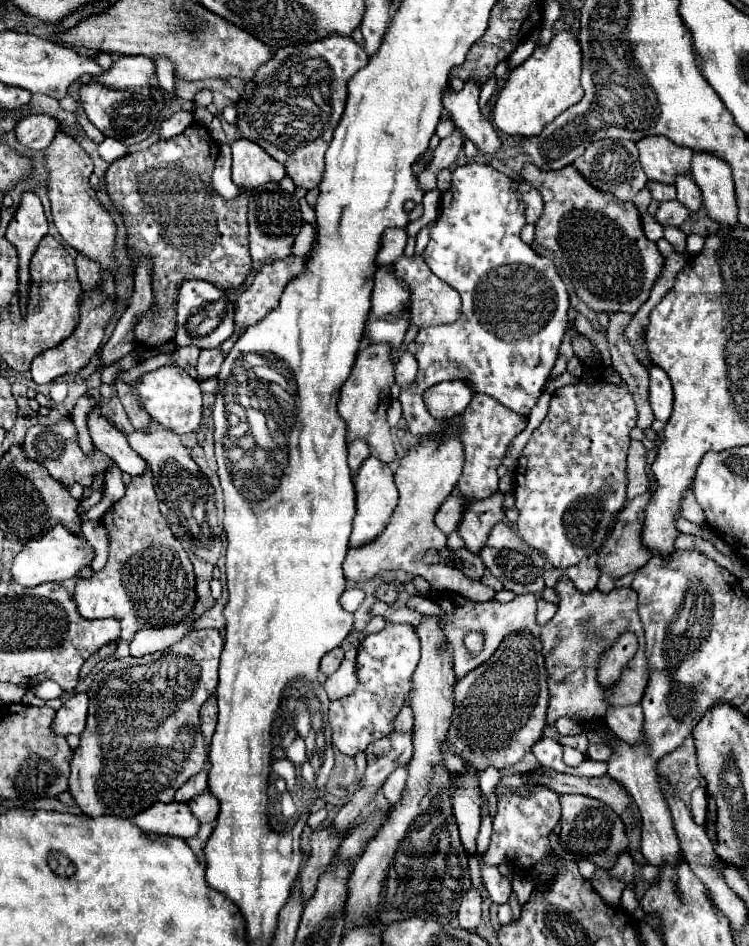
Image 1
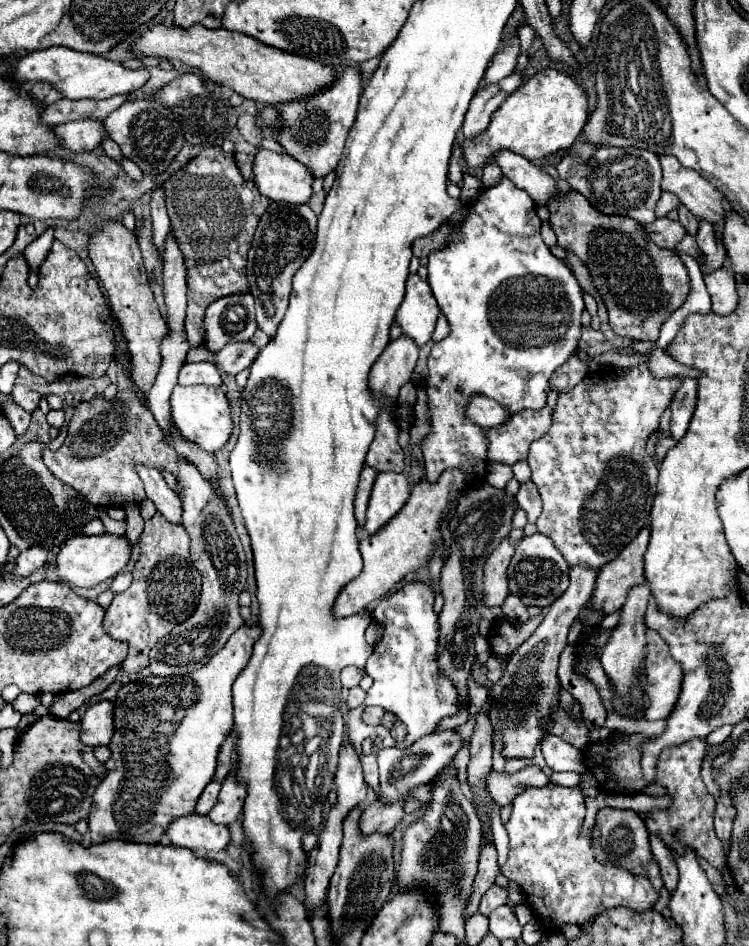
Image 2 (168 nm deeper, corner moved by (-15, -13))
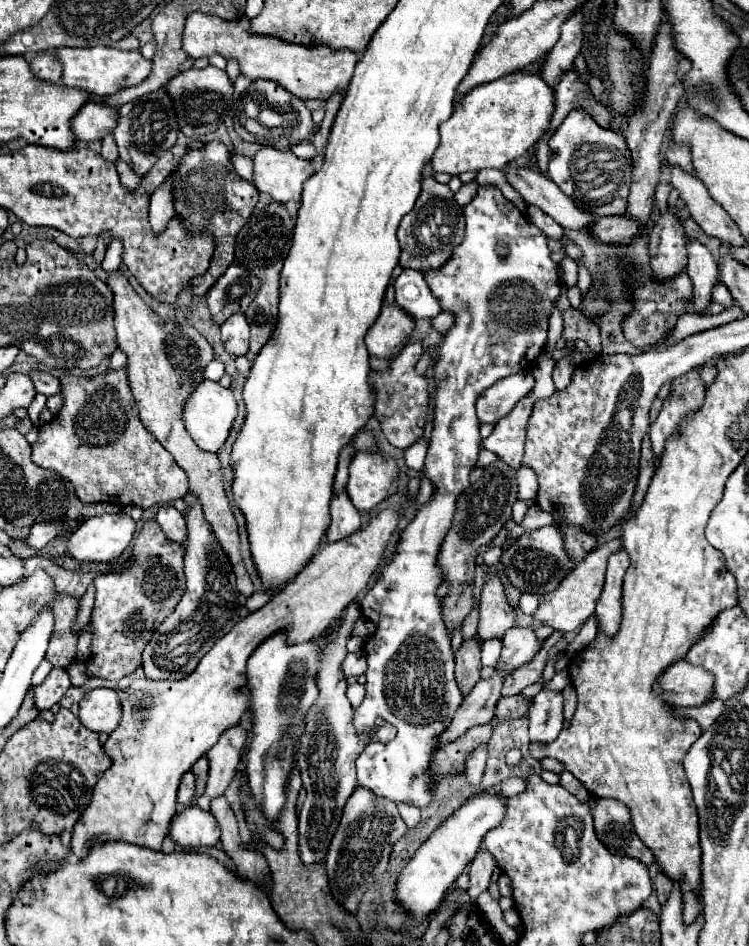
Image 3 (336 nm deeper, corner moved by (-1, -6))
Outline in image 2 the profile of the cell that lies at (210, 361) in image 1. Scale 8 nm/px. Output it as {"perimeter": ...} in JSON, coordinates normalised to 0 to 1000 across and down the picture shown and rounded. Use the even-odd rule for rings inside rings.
{"perimeter":[[[331,362],[331,364],[304,364],[304,368],[296,368],[294,372],[280,372],[272,366],[267,368],[256,368],[251,372],[251,381],[272,381],[286,385],[296,395],[318,395],[326,389],[331,389],[339,381],[339,376],[344,374],[344,368]]]}

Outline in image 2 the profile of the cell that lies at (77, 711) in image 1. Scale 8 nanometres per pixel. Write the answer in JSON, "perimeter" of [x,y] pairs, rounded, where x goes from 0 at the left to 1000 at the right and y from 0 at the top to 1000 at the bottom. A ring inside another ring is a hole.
{"perimeter":[[[134,740],[117,746],[107,761],[107,782],[115,789],[142,789],[150,780],[150,742]]]}

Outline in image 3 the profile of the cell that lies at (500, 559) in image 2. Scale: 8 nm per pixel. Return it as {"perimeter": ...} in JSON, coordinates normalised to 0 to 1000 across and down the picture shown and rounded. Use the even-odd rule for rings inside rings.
{"perimeter":[[[649,610],[641,631],[638,673],[644,678],[652,678],[657,673],[670,675],[684,663],[692,663],[689,650],[678,640],[676,629],[670,627],[670,618],[665,618],[665,610]]]}

